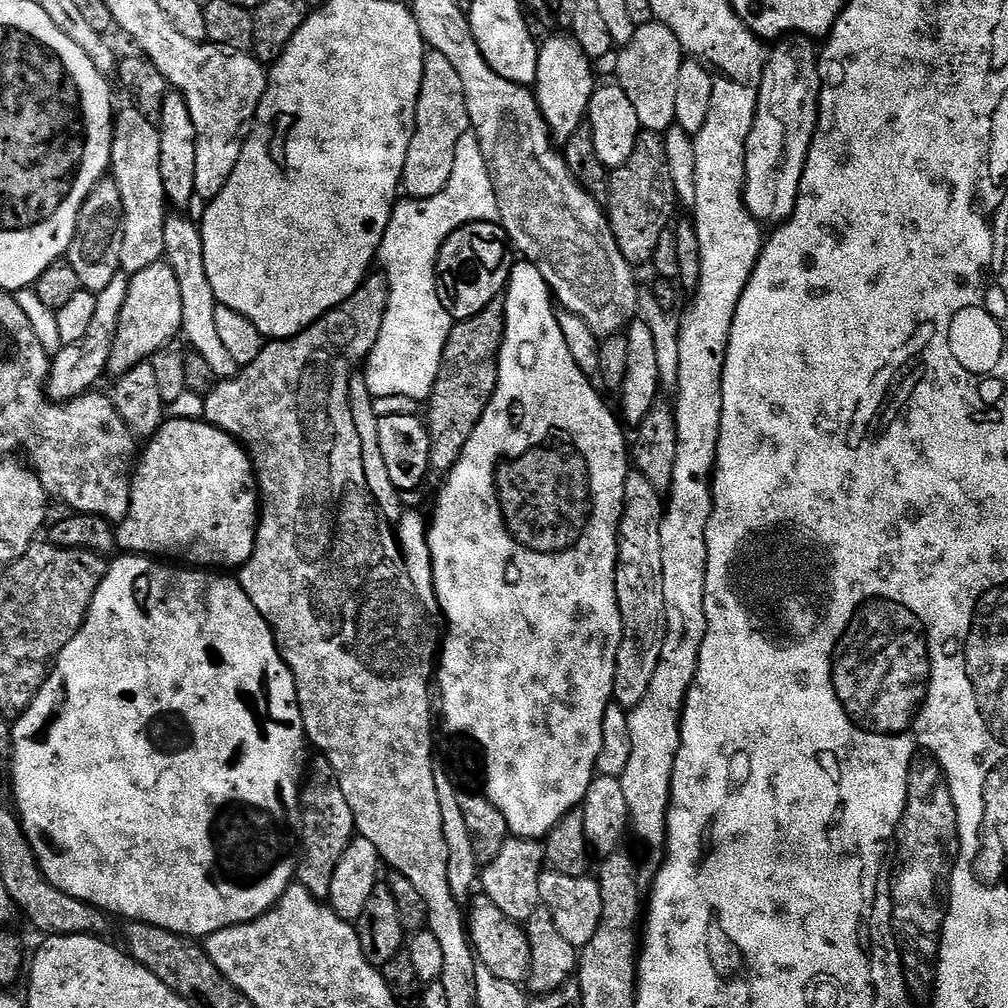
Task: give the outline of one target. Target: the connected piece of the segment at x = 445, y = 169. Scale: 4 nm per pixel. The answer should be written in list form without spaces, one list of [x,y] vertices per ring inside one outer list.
[[[429,51],[422,66],[422,86],[418,94],[410,150],[406,150],[403,195],[414,200],[425,200],[441,192],[446,182],[450,182],[450,174],[454,174],[454,150],[458,146],[458,138],[469,131],[466,94],[458,70],[454,70],[444,55]]]

